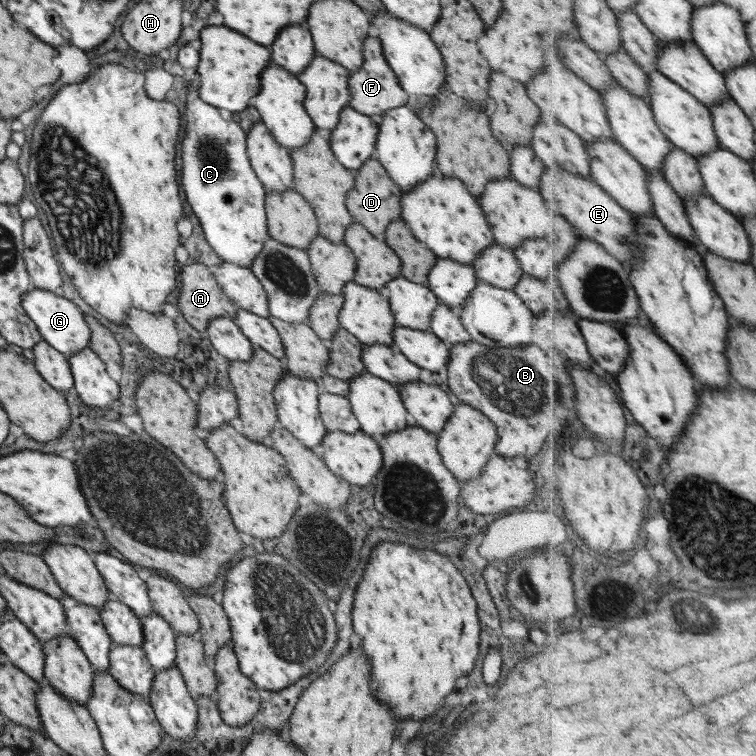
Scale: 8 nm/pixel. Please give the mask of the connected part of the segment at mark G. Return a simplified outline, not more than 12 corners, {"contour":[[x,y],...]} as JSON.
{"contour":[[32,288],[20,305],[65,359],[89,347],[83,313],[59,292]]}

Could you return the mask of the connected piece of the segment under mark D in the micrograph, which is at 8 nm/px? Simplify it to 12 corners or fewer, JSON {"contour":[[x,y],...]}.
{"contour":[[375,158],[354,173],[345,206],[383,240],[401,192]]}

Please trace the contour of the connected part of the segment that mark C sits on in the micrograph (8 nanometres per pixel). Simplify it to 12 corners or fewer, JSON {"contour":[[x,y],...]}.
{"contour":[[189,91],[181,188],[205,242],[248,268],[269,237],[246,136]]}

